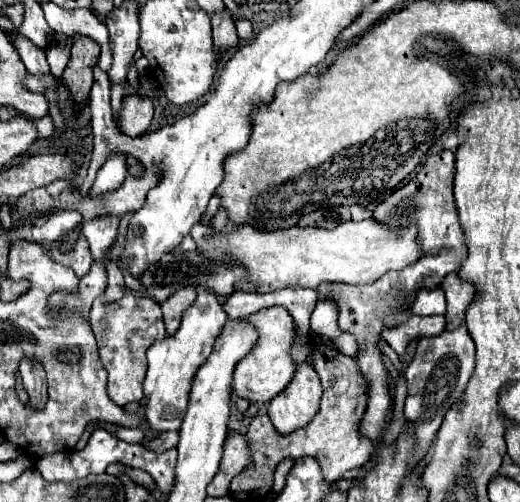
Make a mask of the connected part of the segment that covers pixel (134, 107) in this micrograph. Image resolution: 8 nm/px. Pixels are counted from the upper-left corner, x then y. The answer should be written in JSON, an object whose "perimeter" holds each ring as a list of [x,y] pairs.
{"perimeter":[[[127,94],[121,106],[121,116],[117,116],[117,126],[127,136],[141,136],[153,120],[153,104],[147,96]]]}

